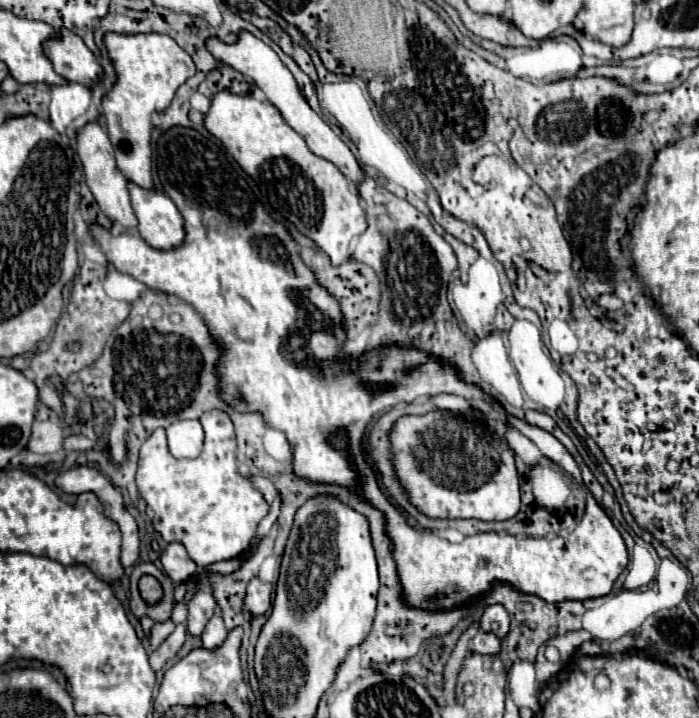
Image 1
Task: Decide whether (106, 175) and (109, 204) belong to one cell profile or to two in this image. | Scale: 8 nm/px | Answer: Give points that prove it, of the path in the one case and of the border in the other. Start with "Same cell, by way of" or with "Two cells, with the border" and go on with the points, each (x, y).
Same cell, by way of (111, 190)

